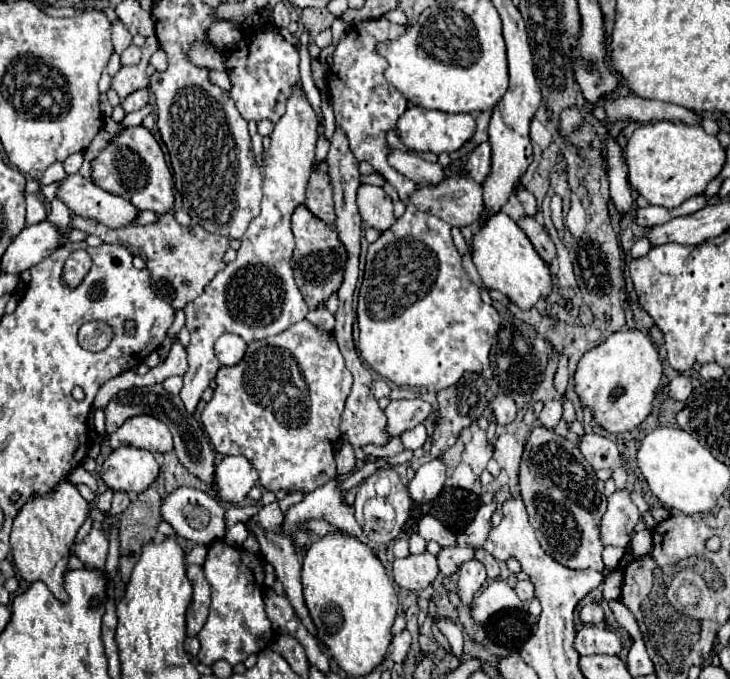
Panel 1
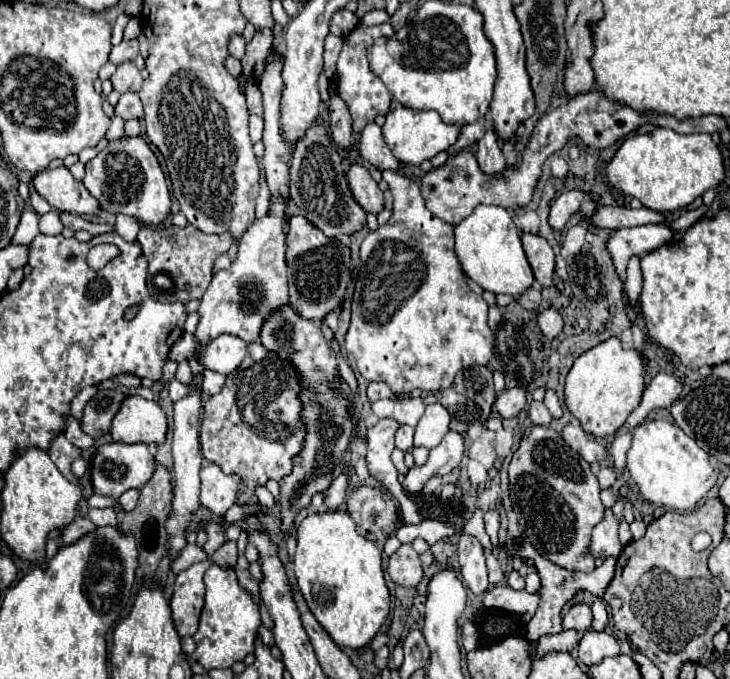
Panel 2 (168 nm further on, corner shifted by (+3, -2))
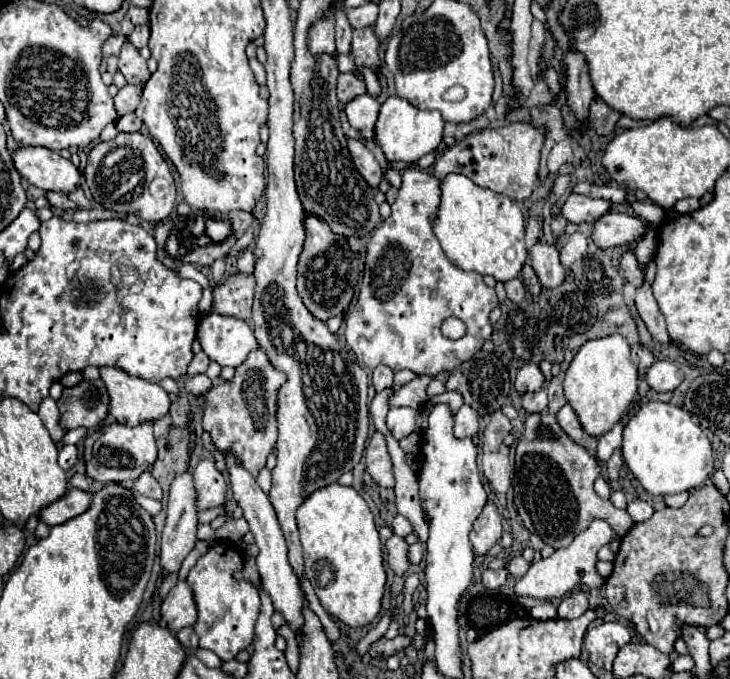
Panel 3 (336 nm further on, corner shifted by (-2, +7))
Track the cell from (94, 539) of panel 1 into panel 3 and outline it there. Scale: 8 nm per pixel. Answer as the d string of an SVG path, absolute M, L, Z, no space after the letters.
M69 489L65 493L65 497L61 497L59 501L51 503L49 507L45 507L39 517L41 521L45 521L49 527L61 525L63 521L69 521L71 517L77 517L79 513L85 513L91 507L91 495L81 491L81 489Z

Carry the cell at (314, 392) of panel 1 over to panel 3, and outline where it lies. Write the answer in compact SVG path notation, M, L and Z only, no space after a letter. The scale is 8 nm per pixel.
M255 349L249 357L235 367L231 381L221 381L207 395L203 413L203 429L211 435L213 445L221 455L231 453L253 477L265 467L269 453L275 451L277 429L277 393L287 381L287 375L267 361L263 349Z

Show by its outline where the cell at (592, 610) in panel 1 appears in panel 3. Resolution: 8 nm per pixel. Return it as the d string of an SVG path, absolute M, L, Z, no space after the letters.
M583 591L571 593L569 597L565 597L559 603L559 617L561 619L575 619L575 617L581 617L587 609L589 609L589 601L587 601L585 593Z

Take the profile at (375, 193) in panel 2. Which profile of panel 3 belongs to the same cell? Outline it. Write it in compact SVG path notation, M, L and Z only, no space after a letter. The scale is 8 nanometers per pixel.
M349 139L349 153L351 153L351 159L357 167L357 171L361 173L361 177L371 185L371 187L379 187L379 183L383 181L383 171L381 171L381 165L375 161L373 153L357 139Z

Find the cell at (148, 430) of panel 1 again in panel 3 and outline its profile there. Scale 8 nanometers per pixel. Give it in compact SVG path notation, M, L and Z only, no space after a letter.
M101 367L101 379L107 385L109 397L111 397L111 405L109 405L109 413L123 425L141 425L145 421L157 421L161 417L165 417L169 413L169 405L171 399L167 395L167 391L163 391L157 383L145 381L141 377L133 377L121 369L115 367Z

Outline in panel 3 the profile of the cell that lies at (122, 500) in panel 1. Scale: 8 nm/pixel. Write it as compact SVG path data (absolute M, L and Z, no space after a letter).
M145 471L135 483L133 483L133 491L145 495L145 497L151 497L151 499L161 499L161 487L157 485L157 481L151 477L149 471Z

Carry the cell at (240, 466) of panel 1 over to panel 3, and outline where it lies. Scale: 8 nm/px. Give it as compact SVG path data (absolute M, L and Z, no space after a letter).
M203 459L193 469L193 481L197 489L197 509L219 507L227 497L227 477L217 469L215 459Z

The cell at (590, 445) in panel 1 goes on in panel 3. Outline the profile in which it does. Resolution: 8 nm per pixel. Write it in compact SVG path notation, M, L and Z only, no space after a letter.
M565 403L565 405L561 407L561 411L557 413L557 421L559 421L559 425L563 427L563 431L565 431L573 441L579 443L579 441L585 437L585 431L583 431L583 427L581 427L581 423L579 423L579 417L577 417L577 413L571 409L569 403Z

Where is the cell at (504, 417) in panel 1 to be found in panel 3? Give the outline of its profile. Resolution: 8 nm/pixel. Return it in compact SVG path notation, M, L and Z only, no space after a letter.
M523 365L519 371L517 371L517 377L515 377L515 389L519 395L523 393L529 393L529 391L539 391L545 387L545 379L543 379L543 373L537 365Z

